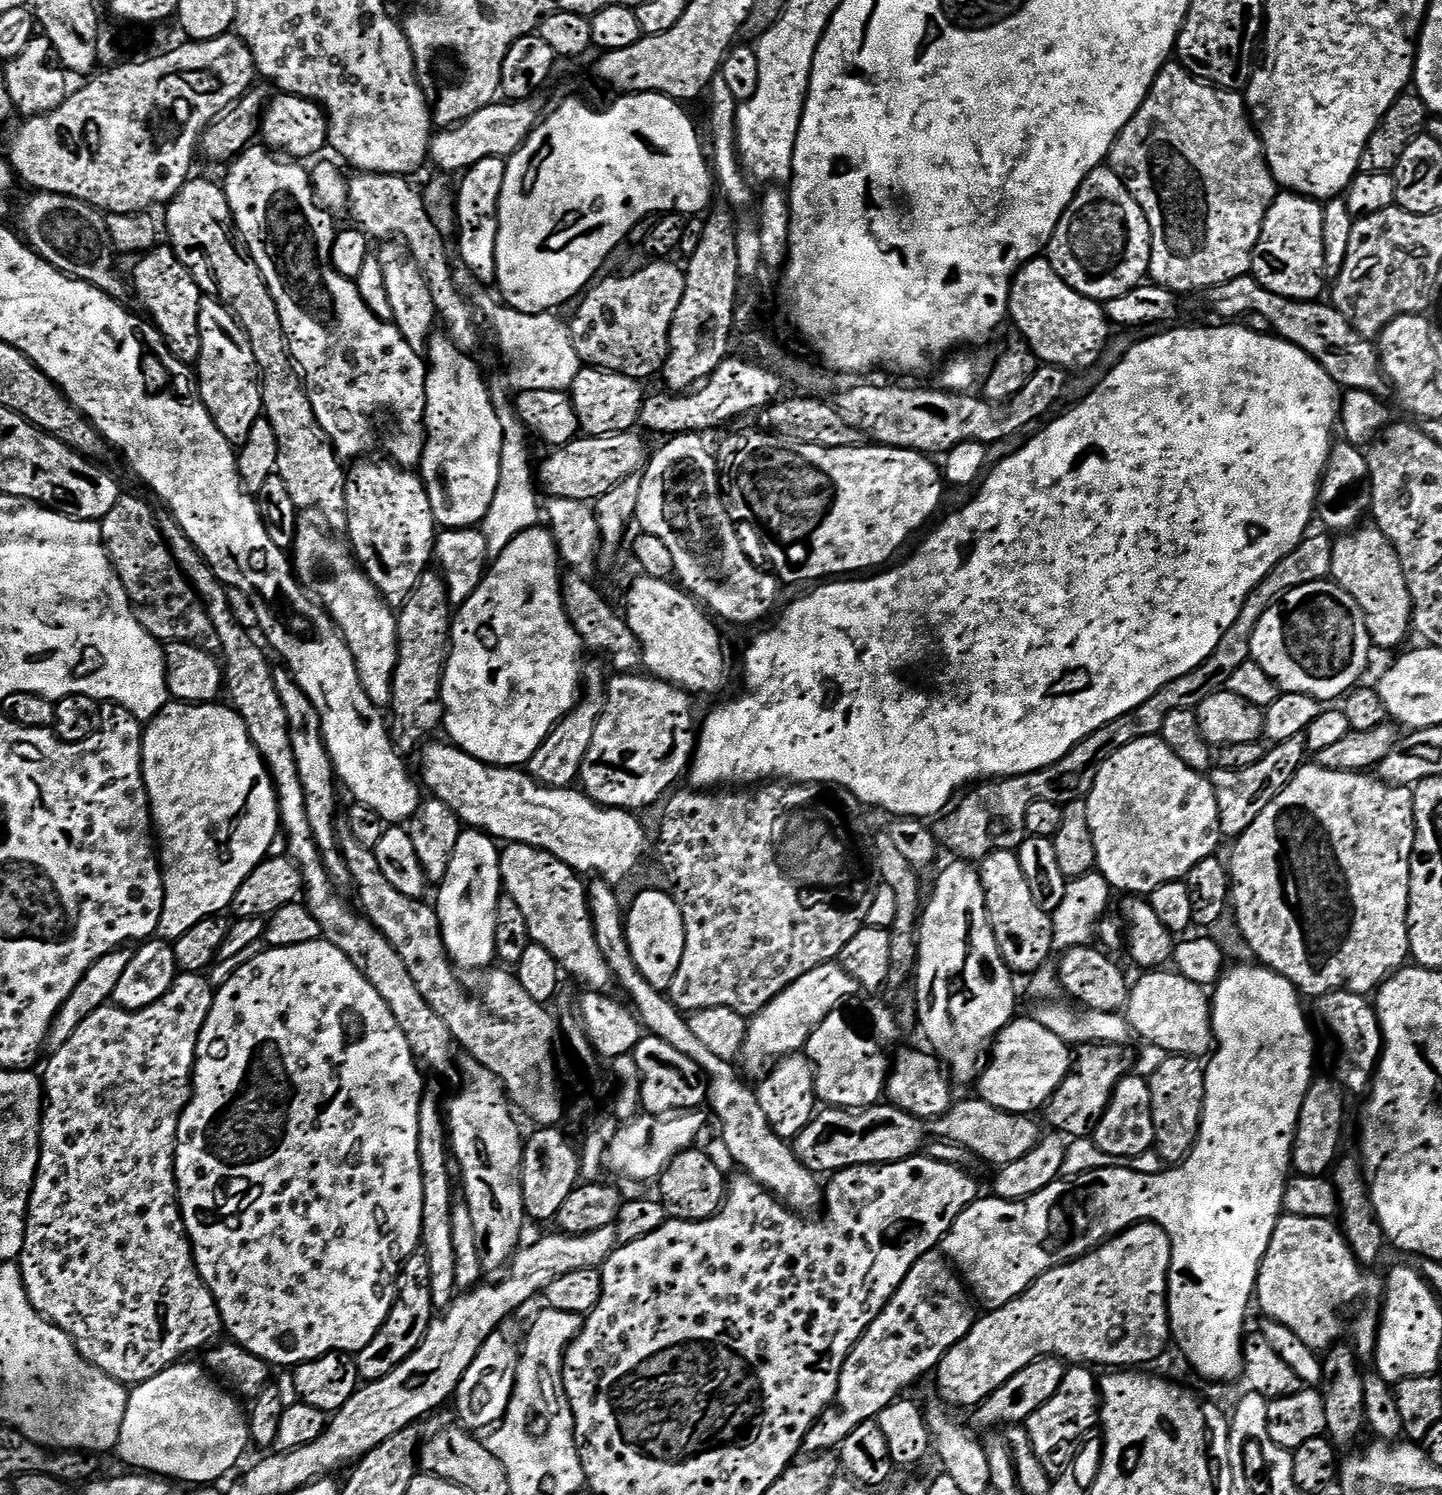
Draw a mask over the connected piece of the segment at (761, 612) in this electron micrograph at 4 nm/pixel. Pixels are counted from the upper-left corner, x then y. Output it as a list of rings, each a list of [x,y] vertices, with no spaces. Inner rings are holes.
[[[681,434],[665,439],[665,444],[657,452],[655,449],[651,453],[640,476],[642,490],[636,507],[635,523],[640,524],[639,531],[643,535],[662,538],[662,542],[666,542],[666,546],[674,554],[675,579],[709,613],[717,617],[720,615],[732,624],[756,624],[763,616],[771,614],[772,607],[776,604],[778,580],[771,571],[763,572],[748,557],[748,552],[736,533],[737,521],[722,495],[717,457],[713,449],[711,452],[704,445],[704,440],[705,437],[700,434]]]

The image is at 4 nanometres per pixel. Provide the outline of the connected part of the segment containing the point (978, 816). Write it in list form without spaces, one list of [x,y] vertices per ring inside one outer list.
[[[1309,534],[1301,544],[1294,546],[1294,550],[1290,550],[1290,554],[1286,554],[1286,558],[1282,558],[1282,562],[1278,562],[1278,566],[1274,566],[1274,570],[1270,570],[1266,579],[1248,595],[1234,626],[1226,630],[1222,642],[1218,642],[1214,654],[1206,658],[1202,666],[1162,686],[1162,690],[1158,690],[1154,698],[1146,698],[1146,702],[1142,702],[1142,706],[1134,706],[1130,714],[1122,714],[1122,718],[1106,722],[1102,730],[1094,730],[1094,734],[1078,742],[1078,746],[1074,746],[1074,750],[1070,750],[1066,758],[1037,772],[980,782],[971,790],[965,791],[964,801],[960,805],[957,803],[947,815],[935,821],[934,831],[939,847],[949,848],[953,857],[965,862],[982,862],[995,852],[1016,852],[1021,842],[1029,837],[1026,830],[1026,809],[1030,807],[1030,802],[1041,800],[1066,805],[1087,798],[1094,786],[1094,778],[1098,778],[1098,770],[1102,770],[1102,762],[1113,756],[1117,748],[1138,738],[1160,736],[1162,726],[1166,726],[1166,717],[1174,714],[1174,710],[1195,710],[1202,701],[1210,698],[1210,694],[1225,691],[1230,674],[1234,674],[1234,670],[1238,670],[1242,662],[1250,659],[1254,626],[1258,626],[1262,614],[1266,614],[1269,606],[1277,603],[1278,598],[1283,597],[1284,593],[1292,588],[1331,577],[1332,542],[1331,535]]]

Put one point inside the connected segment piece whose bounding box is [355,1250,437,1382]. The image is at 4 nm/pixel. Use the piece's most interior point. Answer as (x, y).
(410, 1318)

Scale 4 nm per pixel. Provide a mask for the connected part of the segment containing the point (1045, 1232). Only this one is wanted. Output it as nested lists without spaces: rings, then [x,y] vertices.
[[[1259,963],[1240,964],[1237,968],[1229,967],[1214,985],[1210,996],[1210,1011],[1212,1014],[1212,1035],[1215,1048],[1206,1064],[1205,1100],[1203,1116],[1201,1118],[1199,1140],[1191,1152],[1180,1164],[1165,1167],[1163,1172],[1142,1174],[1135,1167],[1119,1168],[1113,1166],[1102,1170],[1090,1170],[1081,1176],[1061,1178],[1038,1190],[1038,1194],[1027,1196],[1025,1200],[1002,1200],[991,1198],[984,1200],[977,1198],[950,1226],[944,1235],[942,1251],[952,1262],[953,1268],[960,1273],[965,1284],[968,1285],[973,1297],[981,1305],[989,1309],[1006,1306],[1014,1298],[1023,1294],[1044,1272],[1056,1268],[1059,1264],[1067,1264],[1070,1260],[1077,1260],[1085,1256],[1092,1249],[1101,1244],[1102,1238],[1109,1235],[1108,1216],[1128,1216],[1133,1212],[1136,1218],[1147,1218],[1151,1223],[1160,1224],[1172,1238],[1172,1269],[1168,1272],[1168,1321],[1172,1327],[1171,1339],[1184,1351],[1184,1356],[1208,1380],[1237,1380],[1243,1377],[1246,1371],[1244,1363],[1244,1323],[1248,1320],[1248,1303],[1253,1303],[1256,1294],[1256,1279],[1262,1266],[1262,1258],[1270,1246],[1270,1238],[1274,1234],[1276,1224],[1284,1212],[1284,1192],[1288,1189],[1292,1167],[1292,1147],[1296,1141],[1296,1127],[1302,1110],[1302,1102],[1310,1090],[1316,1068],[1316,1040],[1312,1037],[1312,1028],[1304,1017],[1304,1008],[1300,1005],[1301,993],[1286,978],[1282,978],[1271,968],[1261,966]]]

